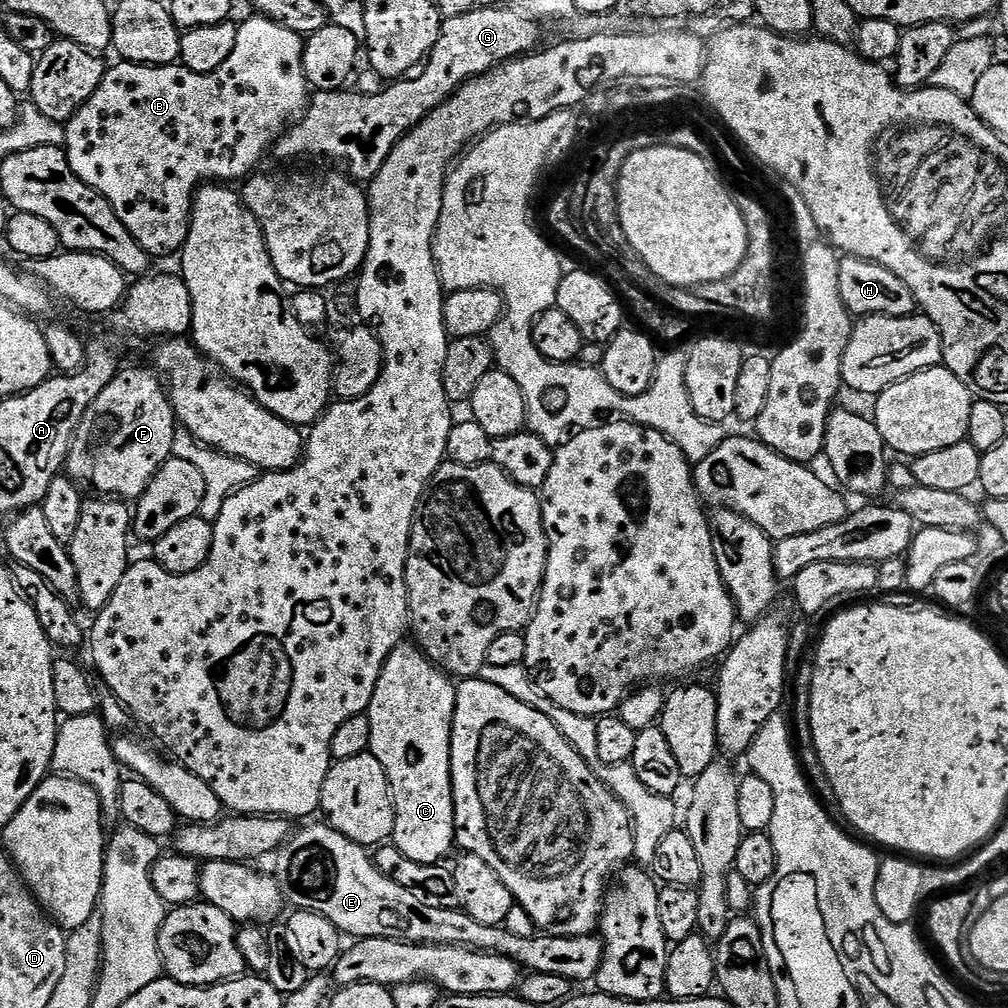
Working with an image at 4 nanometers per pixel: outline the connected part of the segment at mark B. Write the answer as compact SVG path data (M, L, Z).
M253 14L244 25L241 23L237 27L236 41L234 48L230 50L230 58L226 58L226 62L222 62L222 66L218 66L218 70L213 72L192 72L179 63L153 66L116 62L113 68L111 65L105 71L98 90L94 90L92 97L69 118L63 129L65 132L62 147L68 153L68 161L74 174L78 174L78 178L82 182L86 182L86 186L90 186L94 191L108 199L110 206L118 214L122 226L126 226L126 230L130 230L132 237L148 253L149 257L168 256L171 252L172 255L179 253L188 237L188 223L192 220L194 193L201 187L202 182L232 182L228 180L240 182L253 175L255 168L252 167L267 152L269 155L270 149L280 139L285 129L293 123L294 118L303 113L310 100L310 85L304 73L305 43L305 37L297 29L282 26L278 22L268 19L267 16Z

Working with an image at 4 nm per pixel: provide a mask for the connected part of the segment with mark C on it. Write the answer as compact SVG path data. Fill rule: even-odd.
M402 642L386 658L378 686L366 713L370 722L368 747L386 770L396 811L390 840L406 860L441 863L456 839L452 801L452 719L456 684L419 647Z

